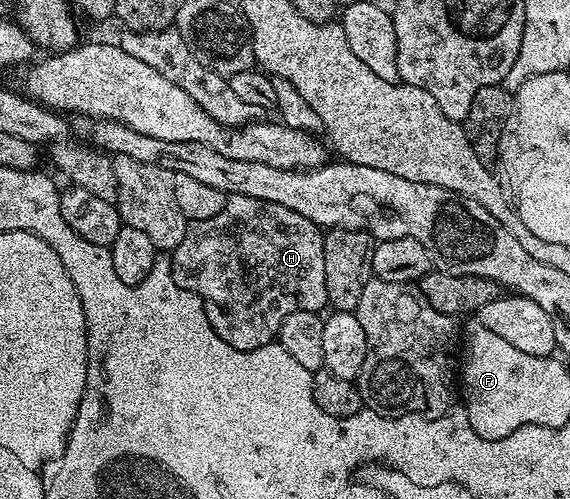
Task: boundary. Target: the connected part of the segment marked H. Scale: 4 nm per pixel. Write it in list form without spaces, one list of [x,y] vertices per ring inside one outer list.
[[[227,196],[224,211],[220,211],[220,215],[216,215],[207,221],[195,221],[187,228],[184,239],[180,239],[180,243],[172,250],[172,264],[174,266],[174,278],[180,287],[184,287],[188,291],[192,291],[200,296],[206,291],[206,287],[210,285],[210,281],[220,281],[224,279],[230,289],[234,289],[234,293],[240,297],[238,303],[244,303],[246,307],[246,327],[236,327],[234,335],[228,335],[228,339],[232,339],[232,345],[235,349],[259,349],[265,345],[271,344],[277,338],[278,332],[284,319],[288,315],[292,315],[292,311],[312,311],[318,313],[322,308],[327,308],[327,299],[325,293],[325,275],[324,275],[324,241],[323,230],[317,225],[313,225],[308,219],[304,219],[304,215],[296,215],[296,211],[288,211],[288,207],[280,207],[280,203],[268,203],[264,199],[252,199],[251,197],[235,197]]]

